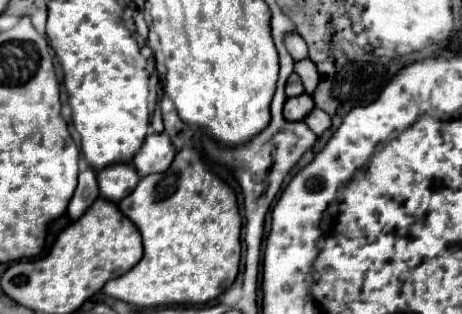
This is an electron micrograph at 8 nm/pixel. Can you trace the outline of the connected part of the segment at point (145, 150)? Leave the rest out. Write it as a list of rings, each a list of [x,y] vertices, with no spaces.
[[[149,133],[143,147],[133,159],[133,165],[139,173],[139,177],[151,175],[151,173],[163,173],[169,169],[171,161],[175,157],[175,147],[171,139],[167,139],[165,133]]]

